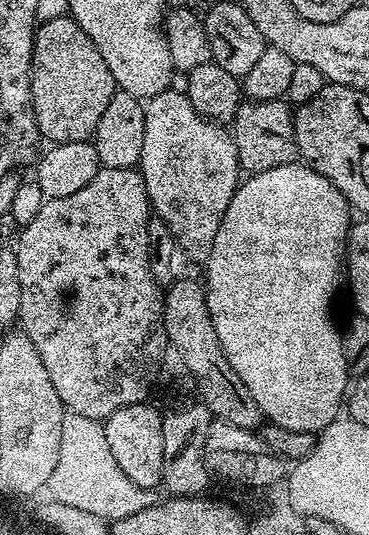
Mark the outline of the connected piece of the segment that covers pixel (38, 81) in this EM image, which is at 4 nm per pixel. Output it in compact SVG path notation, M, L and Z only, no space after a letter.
M50 18L39 25L34 32L34 47L30 57L30 95L34 105L34 119L38 125L39 135L47 138L47 143L84 142L93 139L96 128L100 124L100 116L104 116L104 108L108 108L108 100L116 93L114 77L108 72L108 64L104 64L104 56L88 40L84 28L76 24L73 18Z

